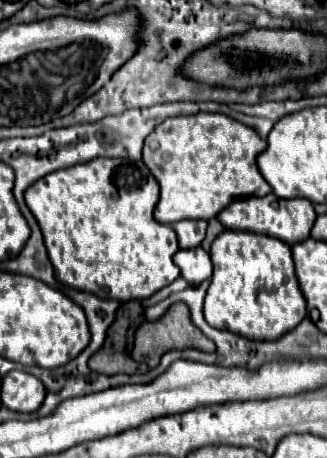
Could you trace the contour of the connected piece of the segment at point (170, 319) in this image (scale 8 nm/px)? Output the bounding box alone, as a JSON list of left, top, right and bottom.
[133,302,215,368]

